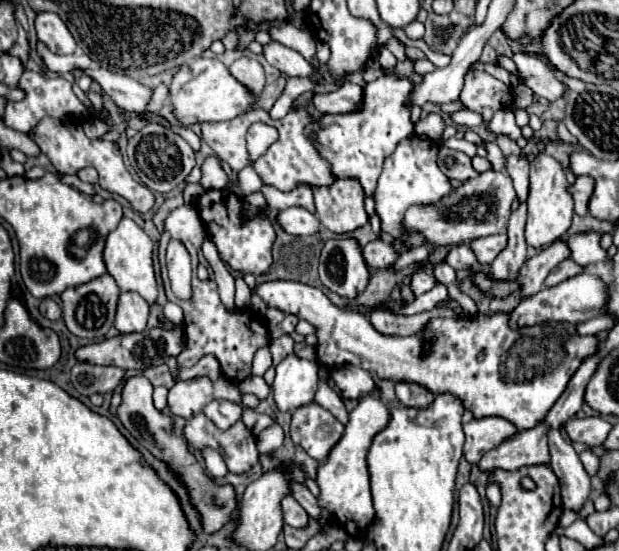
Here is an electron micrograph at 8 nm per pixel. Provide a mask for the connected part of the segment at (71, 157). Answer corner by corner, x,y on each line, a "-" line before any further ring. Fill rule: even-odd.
41,119
41,123
29,133
29,137
41,147
41,151
51,159
51,163
55,165
55,169
63,175
75,175
79,169
83,167
95,167
99,173
99,185
111,193
119,193
123,195
135,211
141,213
143,207
153,207
153,195
151,191
137,183
131,173
127,171
121,151
113,141
105,141
105,139
89,139
81,125
73,125
73,123
63,123
59,119

